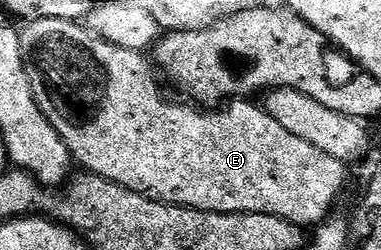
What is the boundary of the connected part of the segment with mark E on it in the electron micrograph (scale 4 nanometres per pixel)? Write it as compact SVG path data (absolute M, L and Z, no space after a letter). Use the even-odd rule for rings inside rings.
M47 19L26 23L21 30L21 56L23 67L29 76L29 84L33 88L33 96L41 112L45 112L45 120L49 120L49 124L57 128L61 140L65 140L65 144L71 150L72 159L78 165L80 162L83 165L80 167L86 173L96 174L105 180L113 180L113 184L121 184L121 188L129 188L129 192L137 192L149 200L218 214L268 214L277 216L281 220L289 220L300 228L314 228L332 217L334 210L331 209L334 208L335 201L342 196L343 189L347 186L348 163L333 160L333 156L325 156L321 148L313 148L313 144L301 140L301 136L293 136L293 132L281 128L281 124L277 124L277 120L273 120L273 116L269 116L262 105L254 106L256 103L251 100L235 100L224 105L227 106L224 110L198 110L197 107L186 106L183 102L170 102L159 87L160 75L146 53L117 48L115 44L109 44L104 38L92 34L86 25L78 21Z

